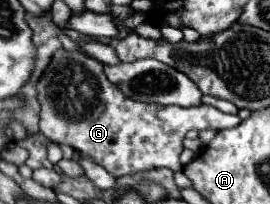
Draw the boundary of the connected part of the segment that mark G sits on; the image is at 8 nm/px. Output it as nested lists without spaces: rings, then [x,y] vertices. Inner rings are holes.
[[[59,48],[43,76],[37,80],[37,100],[41,104],[39,112],[39,130],[41,134],[55,142],[55,144],[67,144],[73,150],[77,150],[83,156],[89,156],[95,164],[103,166],[109,174],[113,176],[127,176],[127,174],[137,174],[137,172],[147,172],[153,168],[171,168],[179,170],[179,154],[183,150],[181,140],[189,130],[225,130],[233,128],[241,122],[239,116],[223,114],[215,110],[213,106],[191,106],[191,108],[181,108],[181,106],[155,106],[155,104],[145,104],[127,98],[115,84],[111,84],[103,72],[103,64],[83,52],[69,52],[65,48]]]

